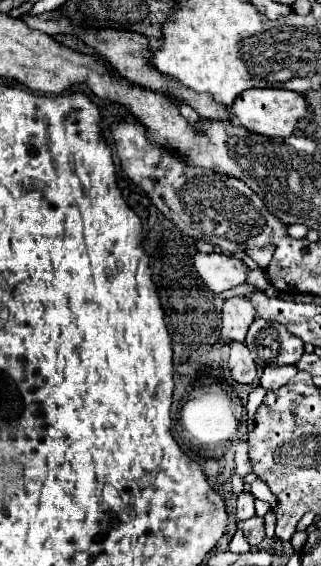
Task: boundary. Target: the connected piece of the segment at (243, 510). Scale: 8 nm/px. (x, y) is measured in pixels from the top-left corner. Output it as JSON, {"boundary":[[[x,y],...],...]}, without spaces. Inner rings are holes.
{"boundary":[[[242,492],[238,496],[238,506],[236,506],[236,520],[246,520],[246,518],[252,518],[254,516],[254,496],[252,494],[246,494]]]}

